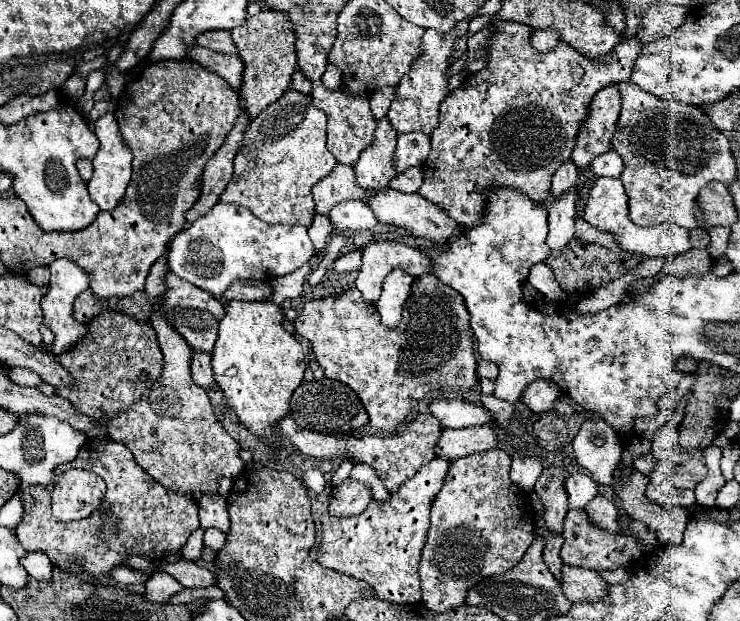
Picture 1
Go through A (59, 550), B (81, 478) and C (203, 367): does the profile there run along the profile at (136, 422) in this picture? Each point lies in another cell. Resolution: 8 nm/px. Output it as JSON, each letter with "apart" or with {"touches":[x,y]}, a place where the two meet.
{"A":{"touches":[149,473]},"B":"apart","C":{"touches":[191,375]}}

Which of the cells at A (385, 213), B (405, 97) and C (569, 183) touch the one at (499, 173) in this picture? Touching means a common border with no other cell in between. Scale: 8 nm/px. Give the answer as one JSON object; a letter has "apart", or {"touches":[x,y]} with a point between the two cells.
{"A":{"touches":[441,208]},"B":{"touches":[438,113]},"C":{"touches":[553,175]}}

